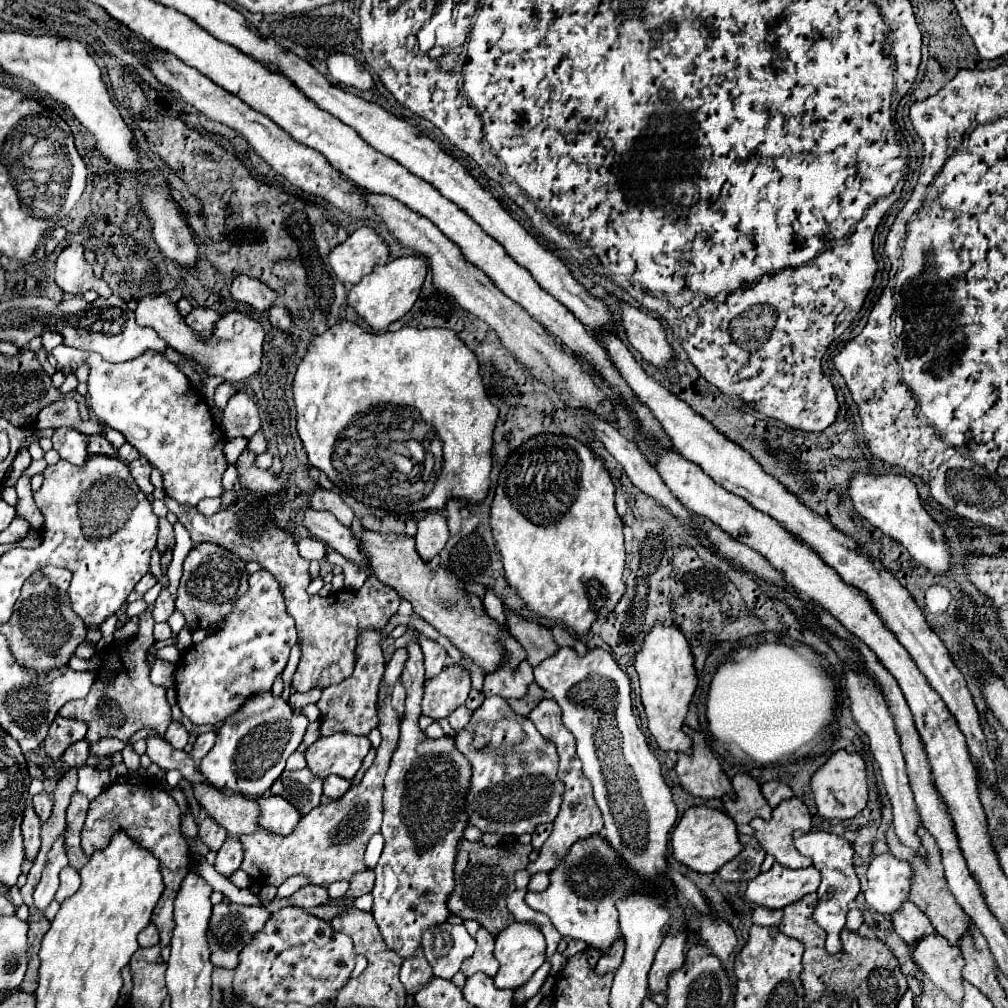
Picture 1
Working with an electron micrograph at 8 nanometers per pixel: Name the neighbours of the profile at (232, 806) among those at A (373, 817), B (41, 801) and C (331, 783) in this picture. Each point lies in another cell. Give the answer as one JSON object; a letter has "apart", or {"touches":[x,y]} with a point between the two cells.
{"A":{"touches":[248,833]},"B":"apart","C":"apart"}

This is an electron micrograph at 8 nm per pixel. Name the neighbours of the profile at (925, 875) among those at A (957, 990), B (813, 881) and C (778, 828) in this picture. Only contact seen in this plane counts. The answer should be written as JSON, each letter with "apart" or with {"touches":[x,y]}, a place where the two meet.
{"A":{"touches":[945,939]},"B":"apart","C":"apart"}

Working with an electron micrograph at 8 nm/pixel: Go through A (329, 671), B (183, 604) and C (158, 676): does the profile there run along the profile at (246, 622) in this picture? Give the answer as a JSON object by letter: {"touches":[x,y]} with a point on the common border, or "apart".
{"A":{"touches":[284,601]},"B":{"touches":[237,598]},"C":{"touches":[173,675]}}

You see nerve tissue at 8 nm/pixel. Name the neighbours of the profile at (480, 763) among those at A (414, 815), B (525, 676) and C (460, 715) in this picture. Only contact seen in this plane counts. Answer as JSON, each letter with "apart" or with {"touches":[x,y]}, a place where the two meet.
{"A":{"touches":[470,778]},"B":{"touches":[497,695]},"C":{"touches":[467,724]}}

